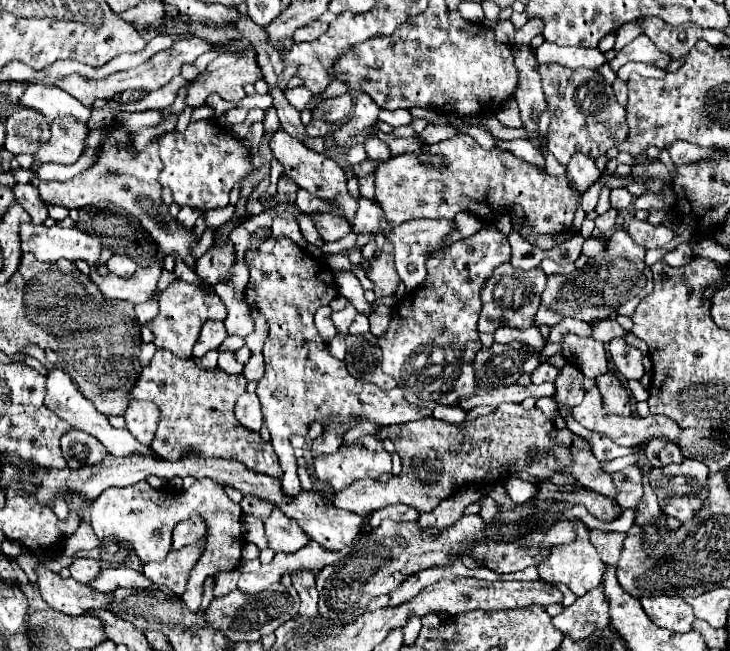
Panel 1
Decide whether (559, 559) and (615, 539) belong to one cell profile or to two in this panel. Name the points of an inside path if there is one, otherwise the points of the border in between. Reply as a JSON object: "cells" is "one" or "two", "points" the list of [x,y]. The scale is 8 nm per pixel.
{"cells":"two","points":[[590,531],[591,543],[593,543],[593,545],[596,547],[596,550],[599,552],[599,557],[603,560],[603,563],[606,563],[607,565]]}

